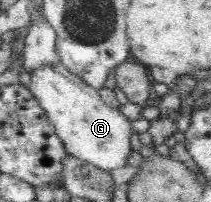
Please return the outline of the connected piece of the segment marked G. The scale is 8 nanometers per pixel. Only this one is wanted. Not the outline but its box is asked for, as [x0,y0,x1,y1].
[28,63,132,172]

